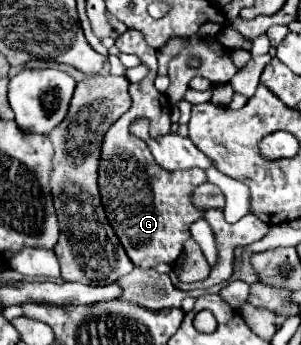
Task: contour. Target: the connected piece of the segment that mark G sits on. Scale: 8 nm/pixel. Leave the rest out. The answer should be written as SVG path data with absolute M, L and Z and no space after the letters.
M128 29L116 39L116 47L120 53L134 53L142 59L144 65L150 67L150 75L130 85L132 107L108 129L102 143L102 161L98 171L98 185L102 195L102 205L106 209L108 221L118 235L122 247L126 249L130 261L140 269L154 269L160 263L170 263L178 259L184 241L190 239L190 225L198 219L204 219L206 211L198 211L198 207L190 205L190 195L194 187L206 183L206 173L202 169L186 169L186 171L166 171L162 169L146 143L132 137L128 127L138 117L150 119L150 137L158 139L170 133L170 101L164 93L156 91L156 51L142 39L140 31Z

